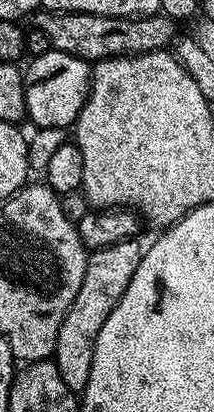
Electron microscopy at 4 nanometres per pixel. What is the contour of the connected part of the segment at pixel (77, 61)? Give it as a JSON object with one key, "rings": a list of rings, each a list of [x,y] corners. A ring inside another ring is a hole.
{"rings":[[[50,49],[40,57],[31,57],[28,62],[23,74],[26,120],[32,121],[35,129],[57,127],[66,130],[74,126],[83,104],[87,102],[87,92],[91,89],[92,66],[81,58],[74,57],[72,53],[56,49]]]}

